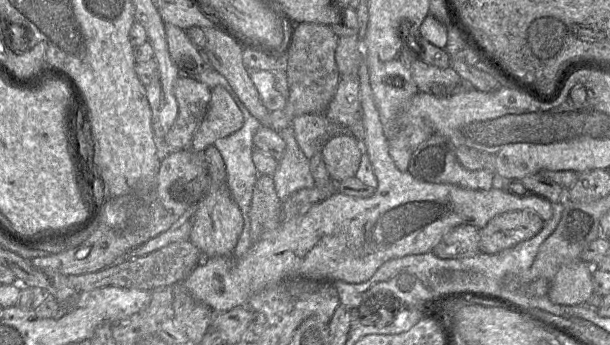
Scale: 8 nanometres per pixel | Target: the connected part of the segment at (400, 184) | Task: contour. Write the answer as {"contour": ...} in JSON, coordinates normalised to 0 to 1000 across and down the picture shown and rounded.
{"contour":[[[597,113],[593,116],[593,174],[587,229],[589,281],[600,377],[598,400],[592,412],[592,441],[603,446],[616,510],[620,533],[615,559],[603,574],[584,574],[549,557],[534,580],[513,594],[498,623],[461,643],[452,664],[433,675],[421,699],[415,701],[397,748],[385,751],[382,742],[336,745],[300,814],[300,826],[321,870],[343,887],[351,907],[400,887],[416,852],[466,812],[500,806],[526,814],[533,806],[544,820],[554,812],[579,823],[598,817],[636,754],[707,730],[733,672],[752,652],[770,652],[789,667],[813,626],[843,612],[875,614],[892,643],[905,629],[905,588],[887,565],[869,557],[869,562],[849,568],[825,548],[769,551],[739,533],[702,530],[680,519],[669,496],[652,493],[638,449],[636,406],[613,296]]]}

